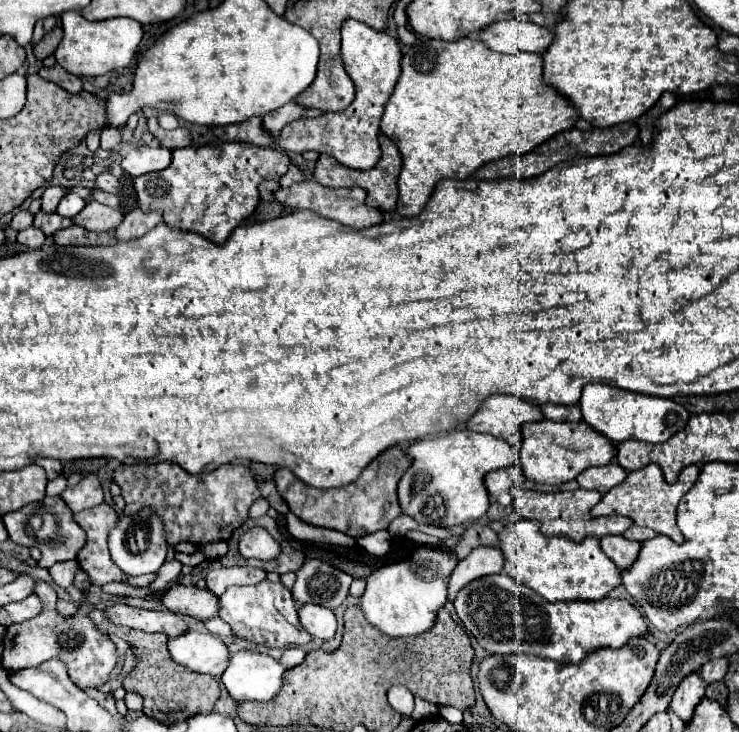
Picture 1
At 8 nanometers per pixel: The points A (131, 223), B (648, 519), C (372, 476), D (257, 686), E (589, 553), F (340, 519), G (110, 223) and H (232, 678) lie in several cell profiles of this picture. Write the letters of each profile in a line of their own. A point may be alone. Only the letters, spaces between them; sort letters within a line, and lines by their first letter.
A
B
C F
D H
E
G

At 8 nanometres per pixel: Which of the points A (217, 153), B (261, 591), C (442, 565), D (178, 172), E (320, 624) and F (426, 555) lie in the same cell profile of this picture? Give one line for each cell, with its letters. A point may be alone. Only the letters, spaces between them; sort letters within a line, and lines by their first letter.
A D
B
C F
E

